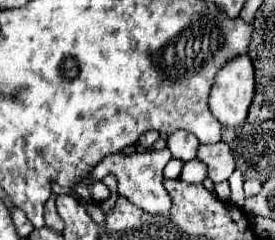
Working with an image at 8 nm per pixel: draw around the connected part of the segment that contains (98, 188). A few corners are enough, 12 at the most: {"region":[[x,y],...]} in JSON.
{"region":[[102,181],[91,184],[94,201],[109,198],[110,191]]}

